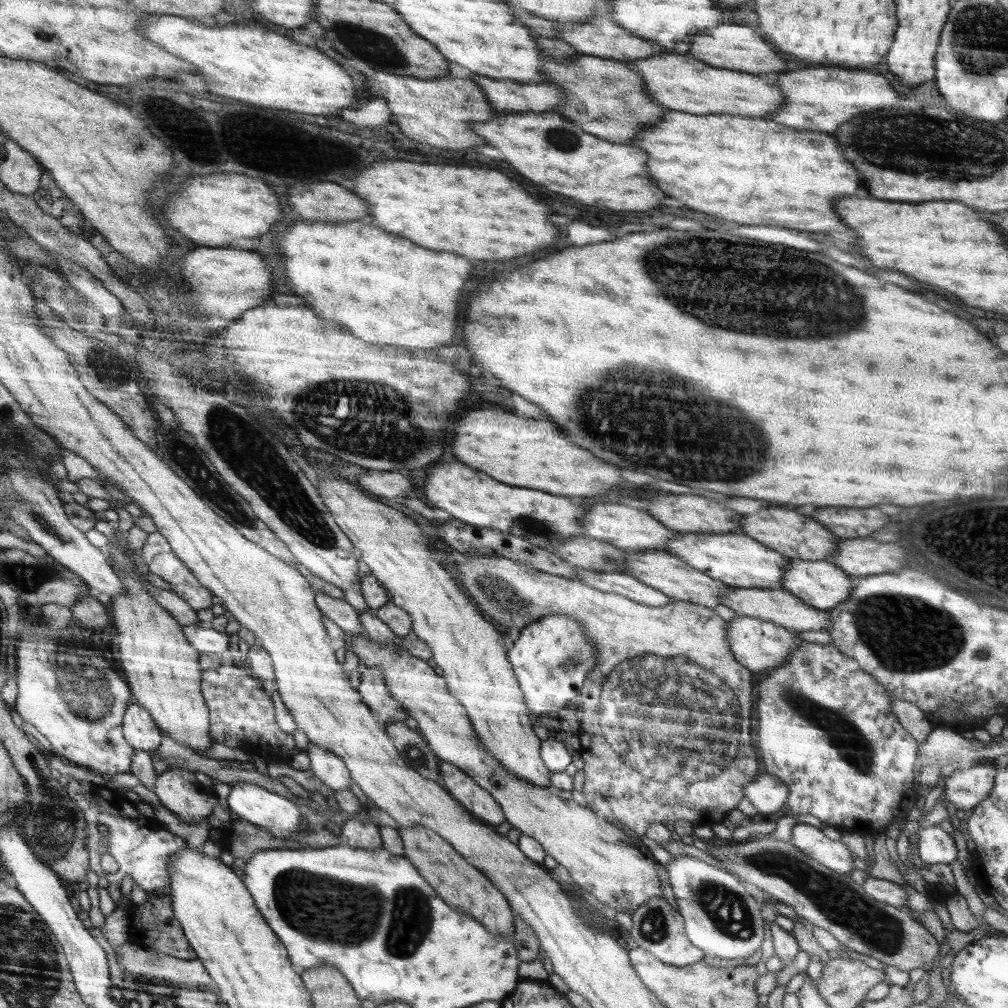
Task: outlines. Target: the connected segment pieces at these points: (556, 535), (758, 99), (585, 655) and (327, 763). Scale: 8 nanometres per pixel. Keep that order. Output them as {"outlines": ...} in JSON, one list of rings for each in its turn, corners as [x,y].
{"outlines":[[[[462,462],[438,464],[424,482],[424,492],[432,507],[450,512],[456,519],[478,527],[508,531],[514,536],[528,539],[533,545],[552,550],[570,536],[583,536],[581,518],[587,514],[584,504],[570,501],[563,495],[548,491],[530,490],[496,482],[490,476],[468,468]]],[[[668,52],[663,54],[655,54],[648,58],[640,58],[628,62],[628,66],[632,70],[638,70],[638,74],[645,82],[645,91],[647,95],[655,101],[661,102],[665,108],[675,111],[687,112],[690,114],[707,115],[707,114],[736,114],[740,116],[762,117],[772,114],[775,110],[781,108],[785,100],[783,90],[770,84],[766,80],[760,80],[758,75],[745,72],[734,72],[734,70],[724,70],[710,66],[708,63],[695,59],[690,52],[676,53]]],[[[548,614],[544,620],[524,629],[520,638],[511,643],[508,658],[534,717],[566,708],[566,704],[578,696],[578,690],[583,689],[588,673],[592,673],[596,664],[596,652],[584,636],[580,622],[562,614]]],[[[309,743],[308,757],[310,757],[310,768],[314,774],[329,787],[333,789],[348,788],[352,784],[351,774],[344,765],[344,762],[317,744]]]]}

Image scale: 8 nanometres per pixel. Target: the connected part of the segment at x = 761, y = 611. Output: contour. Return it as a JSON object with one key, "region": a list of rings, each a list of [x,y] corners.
{"region":[[[731,587],[728,594],[721,594],[721,604],[728,606],[738,615],[760,618],[766,622],[774,622],[788,630],[823,631],[830,627],[830,615],[824,610],[816,610],[813,606],[801,601],[791,592],[782,588],[766,589],[758,587],[739,588]]]}

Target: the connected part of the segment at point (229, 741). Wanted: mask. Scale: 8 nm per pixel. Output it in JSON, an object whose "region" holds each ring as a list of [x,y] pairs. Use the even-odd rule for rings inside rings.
{"region":[[[227,659],[218,668],[204,670],[203,698],[210,708],[210,731],[213,742],[219,742],[232,749],[243,749],[248,754],[257,753],[260,756],[268,756],[270,762],[276,764],[290,762],[294,755],[301,752],[296,746],[294,734],[286,733],[278,727],[274,719],[274,705],[270,694],[264,694],[258,680],[248,676],[245,667],[233,665]]]}

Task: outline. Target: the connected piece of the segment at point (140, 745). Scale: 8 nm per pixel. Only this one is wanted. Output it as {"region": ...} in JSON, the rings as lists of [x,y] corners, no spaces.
{"region":[[[132,702],[123,716],[123,737],[131,746],[136,751],[152,752],[160,746],[162,735],[148,710]]]}

